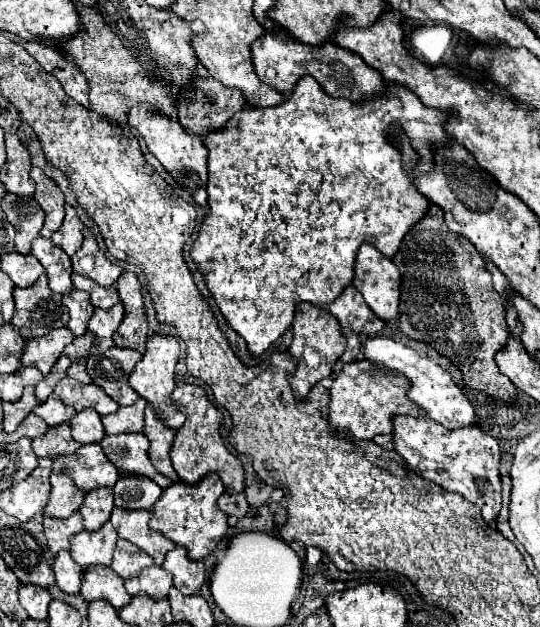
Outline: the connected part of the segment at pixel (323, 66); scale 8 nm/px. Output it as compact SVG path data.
M268 30L264 36L252 42L250 52L256 76L266 80L268 86L272 86L284 96L292 92L292 88L304 74L314 76L330 96L344 96L350 98L352 102L364 102L366 98L376 98L384 94L386 86L384 78L376 70L370 70L370 66L366 66L356 54L350 54L350 50L334 46L332 42L324 42L320 46L308 46L292 40L292 36L282 30L276 32Z

